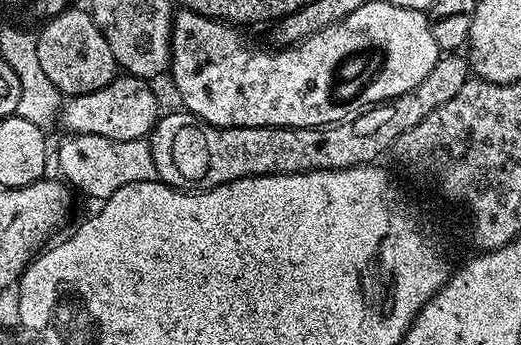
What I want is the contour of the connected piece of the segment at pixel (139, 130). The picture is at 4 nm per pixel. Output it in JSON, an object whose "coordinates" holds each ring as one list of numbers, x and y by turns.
{"coordinates":[[114,76,113,81,107,83,107,87,99,87,99,91,70,96,59,114,60,124,65,124,70,134,90,133,115,140,148,138,159,120,157,97,149,85,152,84,143,77]]}

